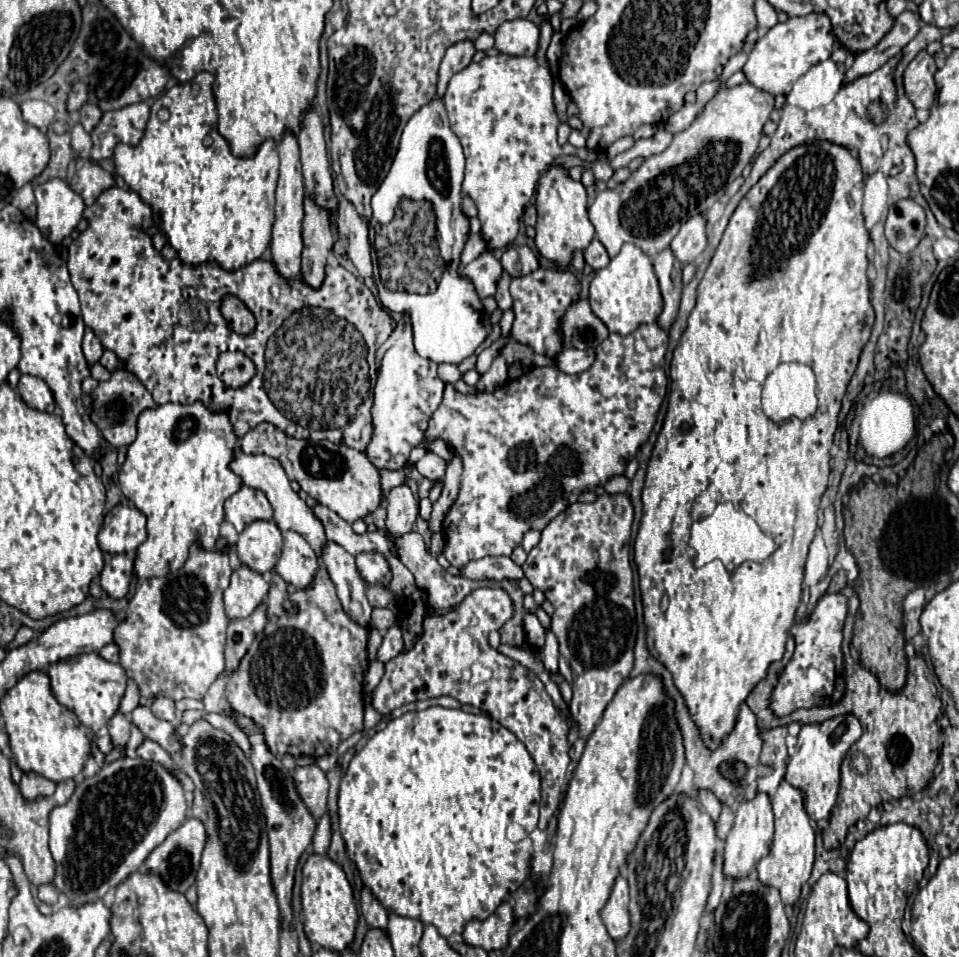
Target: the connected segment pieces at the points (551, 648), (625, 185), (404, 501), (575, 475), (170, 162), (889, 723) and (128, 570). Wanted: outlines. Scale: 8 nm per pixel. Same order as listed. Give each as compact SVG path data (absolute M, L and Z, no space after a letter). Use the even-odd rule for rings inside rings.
M550 628L546 630L546 646L542 650L542 662L550 672L558 670L558 638Z
M744 82L734 88L722 88L696 116L692 126L674 134L672 144L662 154L646 158L644 164L614 190L600 192L594 204L588 208L588 214L590 222L596 228L598 240L608 250L608 256L614 258L620 252L622 244L626 242L638 246L650 258L654 258L660 250L668 248L672 238L678 234L680 224L686 220L686 216L692 216L692 202L694 206L696 202L704 202L704 214L706 214L708 208L724 194L726 186L738 176L742 176L746 164L750 162L752 154L758 148L762 126L770 118L772 110L774 110L774 96L752 86L750 82Z
M408 486L392 488L388 494L388 518L386 518L386 530L390 540L390 552L398 558L398 546L394 544L396 538L412 532L412 526L418 518L418 502Z
M642 324L636 332L632 332L630 336L624 338L620 334L610 334L598 348L596 348L596 360L592 364L592 368L576 374L576 376L568 376L552 366L542 366L542 368L528 368L520 378L506 382L502 388L494 390L494 392L476 392L476 394L460 394L458 390L454 390L452 384L446 386L444 390L444 398L442 404L438 406L438 410L432 414L428 430L424 434L424 448L428 448L430 442L434 440L444 440L452 450L454 456L458 456L464 464L462 470L462 480L460 480L460 492L456 502L452 504L452 508L448 510L442 530L446 536L446 548L444 548L444 556L446 560L456 566L456 568L464 568L468 562L472 560L480 560L484 556L510 556L512 550L516 546L520 546L522 536L528 530L544 530L548 526L550 520L554 520L560 512L564 512L570 504L578 502L578 496L582 492L594 492L598 486L604 486L612 476L622 476L628 462L636 456L638 448L642 444L646 444L652 426L656 422L656 414L660 410L660 404L666 396L666 386L668 386L668 378L664 372L664 354L668 348L668 332L664 328L660 328L658 324Z
M200 74L198 78L194 78L194 80L188 82L188 84L176 84L174 88L164 90L164 92L156 98L156 102L152 104L152 108L150 108L150 120L148 120L148 126L146 126L146 132L144 132L140 144L134 146L134 148L132 148L132 146L126 146L126 144L118 144L118 146L114 148L114 164L116 164L116 174L122 176L124 182L130 186L130 190L136 190L138 196L140 196L140 200L152 208L152 214L158 218L160 230L164 232L168 244L178 252L178 258L182 260L182 264L200 266L200 264L204 264L204 262L218 262L220 268L224 268L224 270L228 270L228 272L236 272L236 270L240 270L242 266L258 260L258 258L264 254L264 250L268 248L268 244L270 244L270 232L272 232L272 222L274 222L274 192L276 192L276 182L278 182L278 150L276 150L276 142L274 142L274 140L266 140L266 142L258 148L258 152L256 152L254 158L250 158L250 160L248 160L248 158L234 158L232 152L228 150L228 142L226 142L226 140L218 134L218 130L214 128L216 124L214 124L212 80L208 80L208 78L204 78L204 76L206 76L206 74ZM162 108L166 108L166 110L170 112L170 118L168 118L168 120L160 120L160 118L158 118L158 112L160 112ZM206 136L210 136L210 140L212 140L208 146L204 144L204 138L206 138Z
M790 638L783 658L772 663L768 668L768 676L750 692L746 704L752 708L752 712L756 712L762 730L774 726L786 726L790 722L816 724L816 722L824 722L828 716L848 713L854 714L860 720L864 732L860 740L852 744L852 748L846 754L846 760L842 762L842 782L840 782L838 800L830 814L830 826L822 832L824 846L838 848L844 842L848 828L858 820L866 820L872 808L880 806L884 800L912 796L928 784L940 758L939 742L942 741L936 738L939 737L936 734L936 722L940 716L940 696L936 684L928 676L928 666L922 656L912 658L906 686L900 692L888 692L870 670L862 668L848 656L844 666L846 693L840 702L834 706L816 706L808 710L798 708L792 714L780 718L770 710L772 690L776 688L780 672L784 670L792 654L794 654L794 640Z
M116 554L100 572L100 586L110 598L124 598L134 576L134 562L126 554Z

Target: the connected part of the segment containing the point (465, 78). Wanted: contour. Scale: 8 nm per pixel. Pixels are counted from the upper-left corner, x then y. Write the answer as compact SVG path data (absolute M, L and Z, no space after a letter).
M486 56L482 62L472 62L462 72L454 74L444 106L448 112L450 128L460 138L466 156L466 174L462 192L468 194L478 206L478 218L482 222L482 234L490 244L490 250L506 248L514 242L520 228L520 216L524 206L536 192L540 176L550 168L550 164L564 154L558 144L558 116L552 98L552 76L544 62L528 56Z

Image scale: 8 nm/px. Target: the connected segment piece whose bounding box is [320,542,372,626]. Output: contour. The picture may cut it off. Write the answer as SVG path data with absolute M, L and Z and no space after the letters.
M326 542L322 546L322 562L328 568L332 582L336 584L338 598L346 610L346 614L358 624L370 624L372 606L366 598L366 584L356 570L354 556L348 554L340 544Z

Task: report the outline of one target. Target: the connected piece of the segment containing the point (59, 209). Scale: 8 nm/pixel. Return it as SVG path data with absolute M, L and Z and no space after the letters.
M60 178L34 186L34 196L38 206L34 224L52 244L60 244L82 218L82 198Z

